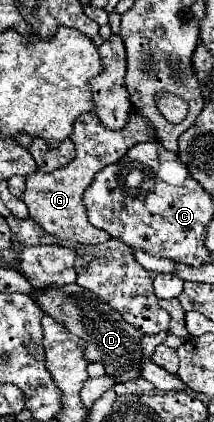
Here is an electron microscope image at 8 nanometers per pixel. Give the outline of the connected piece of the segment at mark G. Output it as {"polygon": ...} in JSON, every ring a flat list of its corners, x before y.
{"polygon":[[84,112,78,116,74,130,70,134,74,146,76,146,76,158,66,164,64,168,58,168,50,174,36,170,32,174,26,176,26,188,22,192,22,200,26,202,28,210,30,210,30,218,36,220,46,232,62,238,62,240,76,240,80,244,102,244,106,240,110,240,110,234,106,234,104,230,90,226,88,216,86,216,86,206,84,206,84,192,88,190,88,186,92,184,94,176,108,164,118,162,128,148,136,146,138,142,156,142,156,130,152,128,150,120,146,120,146,116,142,116,140,112,130,112,126,128,120,130,112,130,106,128,98,116,94,116,94,112]]}

